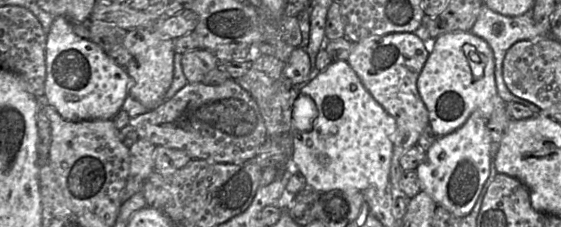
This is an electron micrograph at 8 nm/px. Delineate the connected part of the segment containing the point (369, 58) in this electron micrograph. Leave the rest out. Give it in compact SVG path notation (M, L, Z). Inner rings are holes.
M409 32L371 37L353 43L354 46L347 59L347 63L357 74L366 90L396 121L390 177L387 185L387 192L392 199L408 198L399 185L403 173L400 158L410 147L417 145L421 133L429 125L429 113L419 94L417 80L429 53L433 51L435 40L423 41L415 33Z

